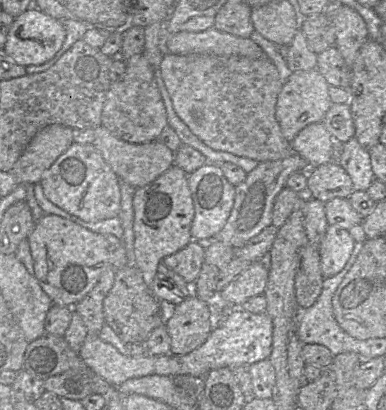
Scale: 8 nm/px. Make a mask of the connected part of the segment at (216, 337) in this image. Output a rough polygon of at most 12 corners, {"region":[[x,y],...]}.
{"region":[[241,308],[215,317],[185,355],[131,356],[99,335],[79,355],[118,387],[145,375],[192,375],[269,358],[273,323]]}

